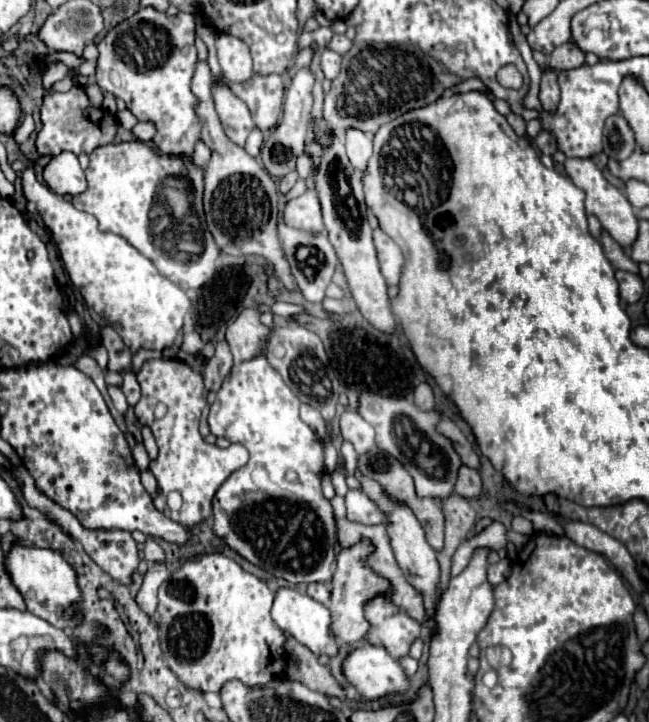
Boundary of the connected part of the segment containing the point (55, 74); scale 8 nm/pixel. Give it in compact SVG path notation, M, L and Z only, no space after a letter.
M55 62L55 64L47 66L47 70L43 74L43 86L45 86L45 90L51 88L57 80L63 80L67 76L67 72L69 72L69 68L65 64L61 64L61 62Z

